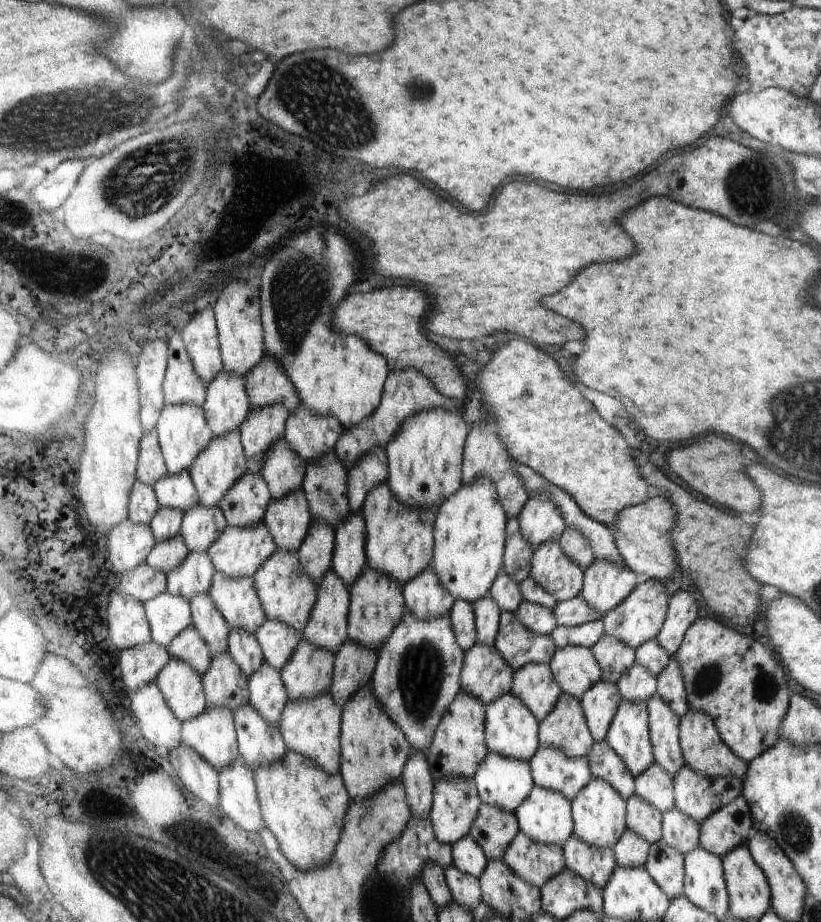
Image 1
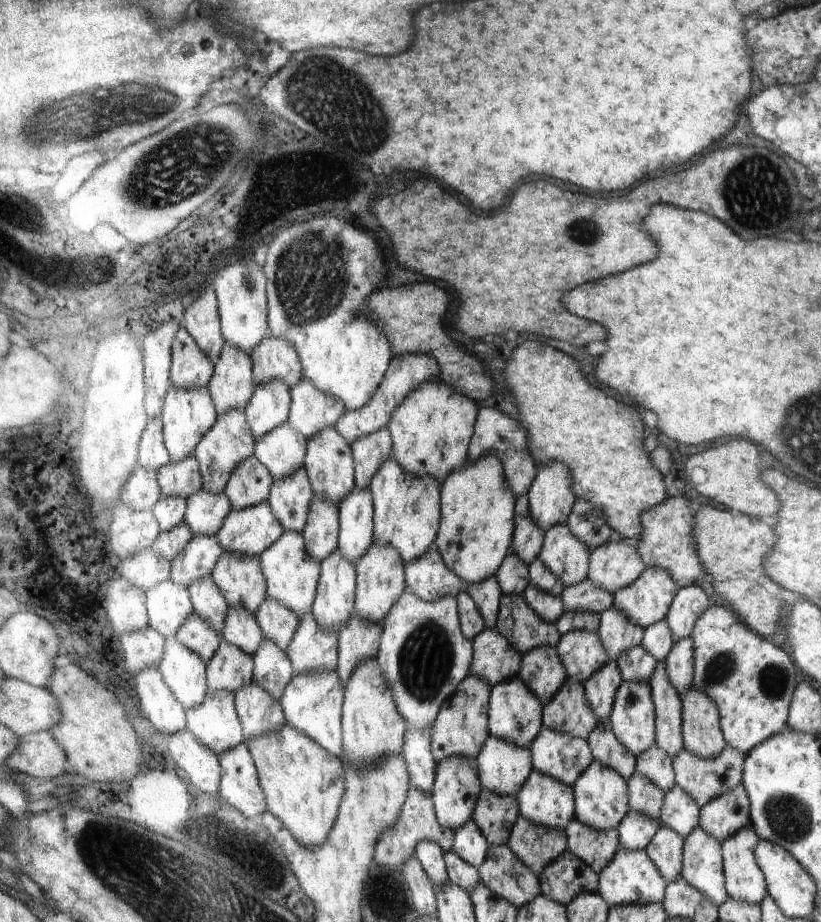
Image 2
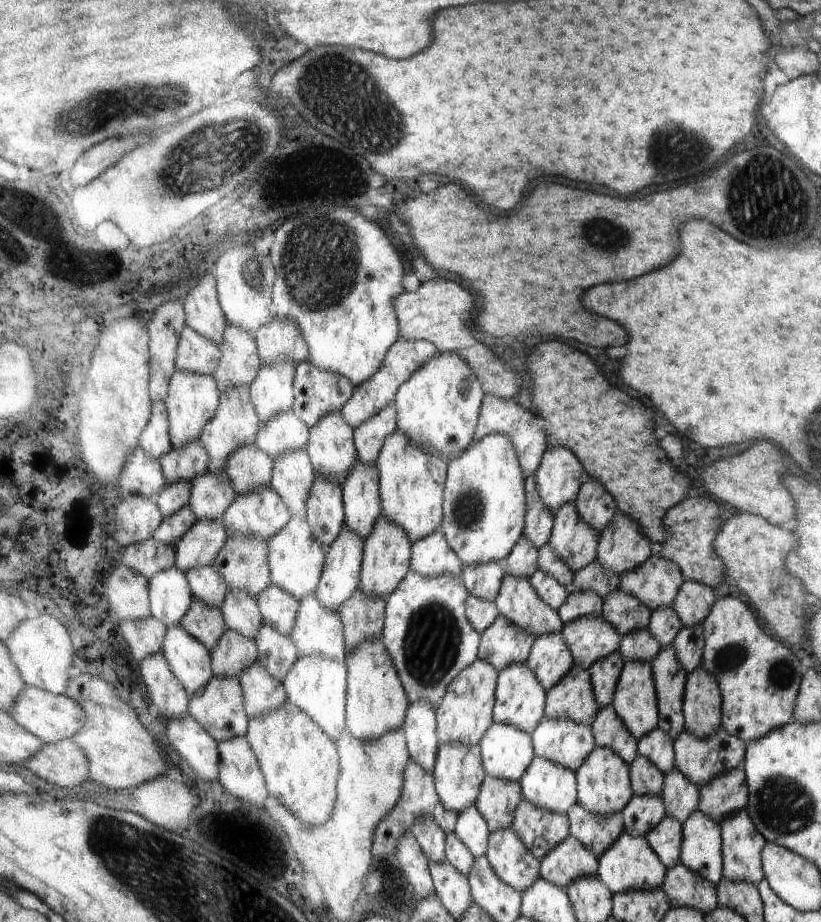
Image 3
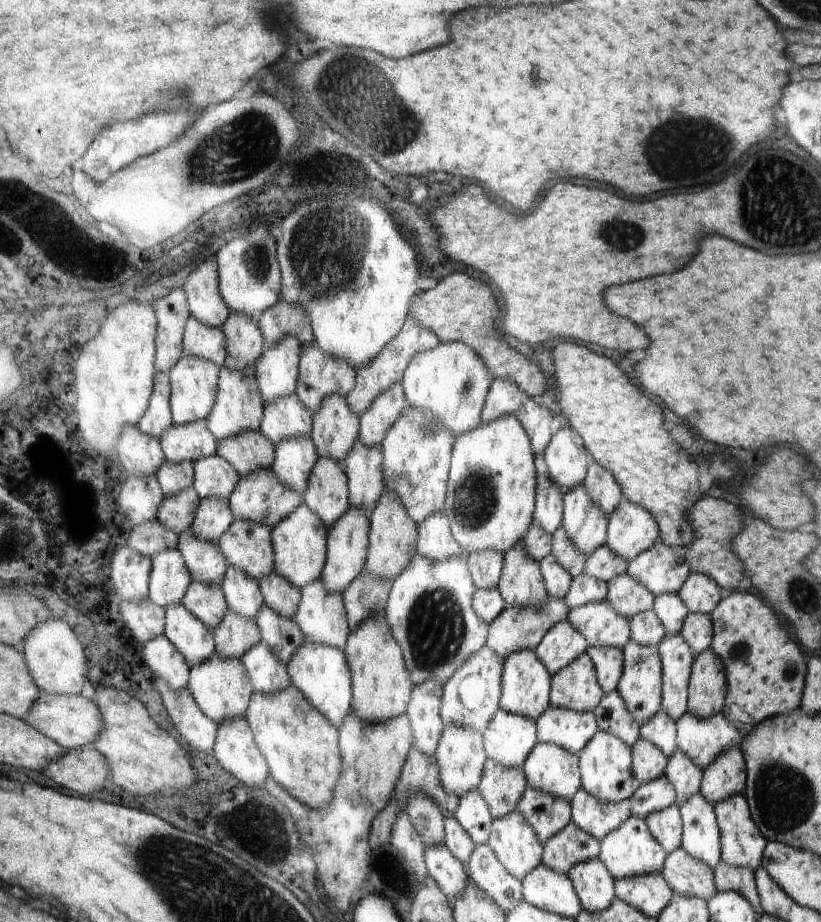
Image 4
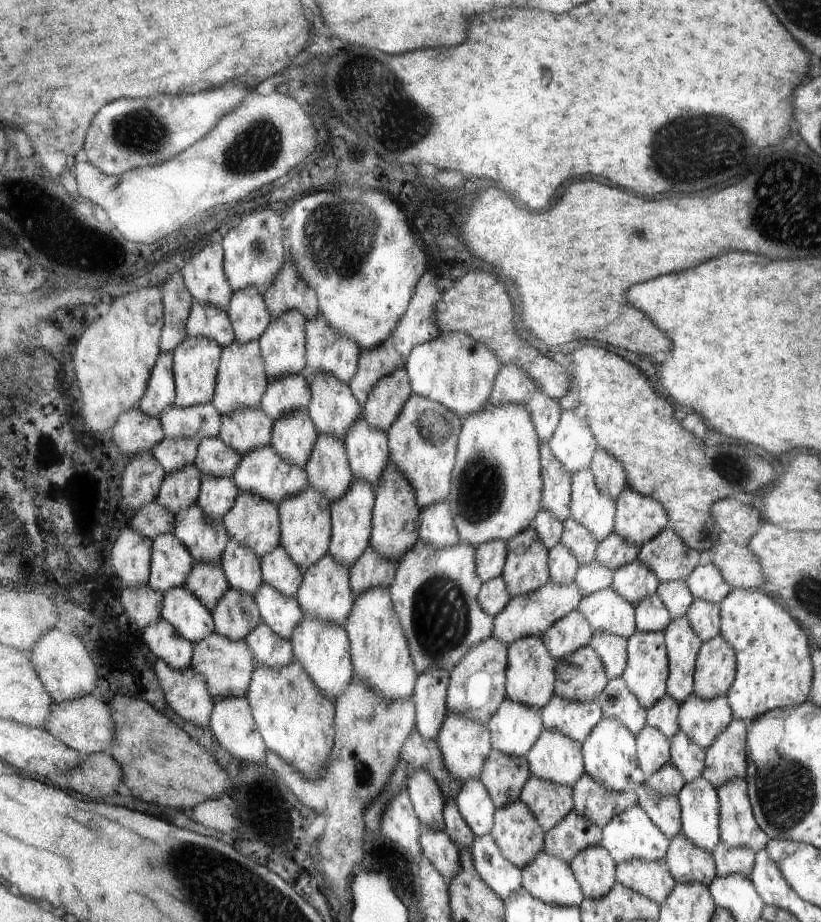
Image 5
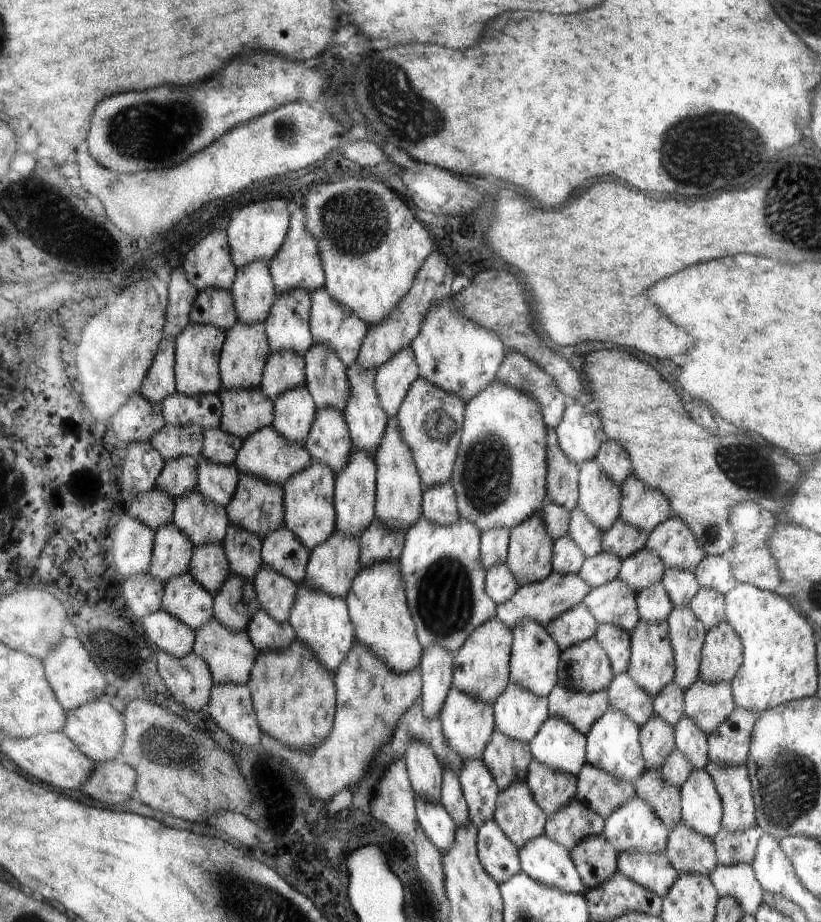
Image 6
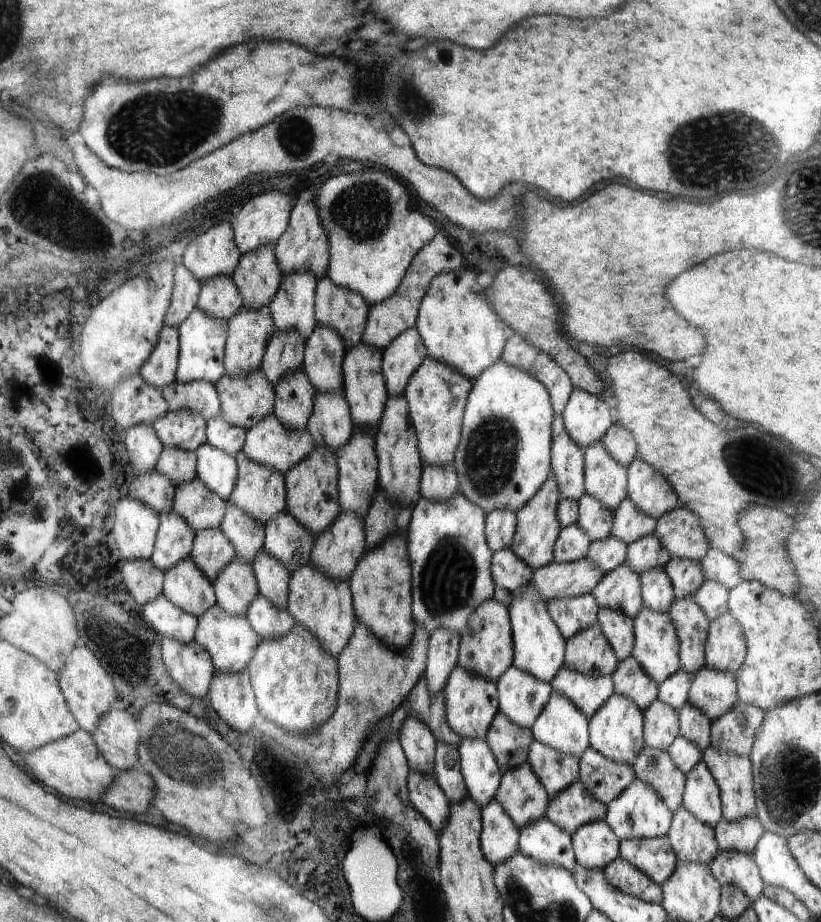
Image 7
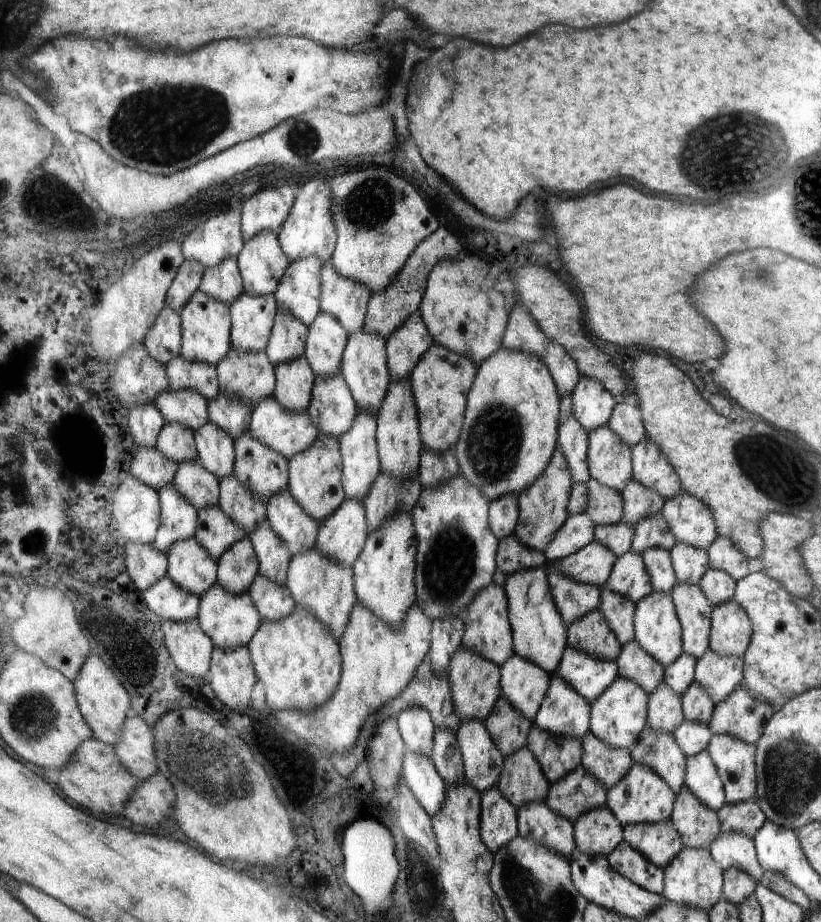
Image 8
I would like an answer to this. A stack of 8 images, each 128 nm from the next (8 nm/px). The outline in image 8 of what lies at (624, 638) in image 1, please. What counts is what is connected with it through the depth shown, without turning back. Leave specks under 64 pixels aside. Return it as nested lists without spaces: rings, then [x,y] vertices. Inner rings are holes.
[[[684,490],[666,499],[661,511],[677,542],[707,549],[719,536],[710,506]]]

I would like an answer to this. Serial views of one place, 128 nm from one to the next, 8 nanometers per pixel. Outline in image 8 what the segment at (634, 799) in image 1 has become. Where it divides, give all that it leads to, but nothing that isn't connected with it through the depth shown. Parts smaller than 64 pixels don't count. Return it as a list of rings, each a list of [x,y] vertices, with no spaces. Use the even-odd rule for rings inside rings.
[[[662,682],[649,694],[648,725],[657,731],[673,733],[684,720],[681,696]]]

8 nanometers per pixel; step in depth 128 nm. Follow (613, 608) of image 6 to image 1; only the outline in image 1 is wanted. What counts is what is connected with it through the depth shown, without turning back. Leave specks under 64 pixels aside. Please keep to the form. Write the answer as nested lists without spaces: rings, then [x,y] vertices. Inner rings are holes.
[[[568,645],[556,650],[556,656],[550,660],[551,671],[555,681],[561,686],[563,693],[568,693],[574,698],[580,699],[594,684],[602,679],[602,666],[591,648],[580,645]]]

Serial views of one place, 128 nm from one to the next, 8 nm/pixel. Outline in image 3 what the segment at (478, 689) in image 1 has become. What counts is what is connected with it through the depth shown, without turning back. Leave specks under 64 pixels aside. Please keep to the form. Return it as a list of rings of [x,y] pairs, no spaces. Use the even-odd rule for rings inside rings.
[[[500,614],[481,634],[479,657],[490,661],[499,674],[510,663],[526,662],[538,638]]]

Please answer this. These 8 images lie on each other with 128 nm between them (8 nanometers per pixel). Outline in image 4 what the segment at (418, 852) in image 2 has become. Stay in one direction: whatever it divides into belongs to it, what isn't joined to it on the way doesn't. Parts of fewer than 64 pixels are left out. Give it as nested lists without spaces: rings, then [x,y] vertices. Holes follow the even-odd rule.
[[[412,795],[407,802],[406,812],[426,847],[443,844],[445,818],[430,797]]]

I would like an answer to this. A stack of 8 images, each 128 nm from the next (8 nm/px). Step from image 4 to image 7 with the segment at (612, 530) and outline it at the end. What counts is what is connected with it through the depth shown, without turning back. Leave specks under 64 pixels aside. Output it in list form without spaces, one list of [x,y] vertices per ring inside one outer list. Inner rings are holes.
[[[640,456],[628,466],[628,497],[642,512],[656,518],[679,506],[679,496],[671,482]]]

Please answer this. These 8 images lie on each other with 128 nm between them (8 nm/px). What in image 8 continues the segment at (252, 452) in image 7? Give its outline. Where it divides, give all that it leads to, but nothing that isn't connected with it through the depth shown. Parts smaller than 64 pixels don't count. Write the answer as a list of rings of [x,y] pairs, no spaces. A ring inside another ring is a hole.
[[[274,394],[264,397],[252,409],[252,420],[249,422],[248,428],[250,432],[266,446],[276,449],[288,460],[294,454],[310,448],[317,437],[320,436],[319,426],[311,419],[307,410],[289,411],[283,409]]]

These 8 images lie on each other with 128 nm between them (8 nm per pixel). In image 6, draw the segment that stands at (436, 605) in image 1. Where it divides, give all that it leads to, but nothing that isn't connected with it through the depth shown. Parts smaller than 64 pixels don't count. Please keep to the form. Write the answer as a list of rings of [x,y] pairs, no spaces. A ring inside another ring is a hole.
[[[451,482],[424,487],[421,514],[439,525],[449,525],[459,519],[457,496]]]

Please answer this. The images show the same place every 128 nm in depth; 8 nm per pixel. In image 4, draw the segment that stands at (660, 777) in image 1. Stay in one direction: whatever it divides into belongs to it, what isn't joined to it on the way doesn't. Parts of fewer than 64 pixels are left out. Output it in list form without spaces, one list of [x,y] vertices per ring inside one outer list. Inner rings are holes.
[[[660,709],[639,728],[640,736],[653,742],[669,759],[677,749],[675,720]]]

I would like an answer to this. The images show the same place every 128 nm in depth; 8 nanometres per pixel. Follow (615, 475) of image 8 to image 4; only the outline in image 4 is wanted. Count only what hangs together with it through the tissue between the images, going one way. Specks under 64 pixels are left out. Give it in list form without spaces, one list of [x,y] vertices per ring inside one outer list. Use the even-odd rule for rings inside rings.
[[[583,482],[563,494],[562,526],[586,556],[606,544],[609,517],[594,504]]]

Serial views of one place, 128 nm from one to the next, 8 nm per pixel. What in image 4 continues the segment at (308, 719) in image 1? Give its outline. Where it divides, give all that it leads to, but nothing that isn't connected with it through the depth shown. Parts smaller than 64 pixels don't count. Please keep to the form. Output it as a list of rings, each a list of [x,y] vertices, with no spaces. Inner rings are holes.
[[[304,641],[287,662],[287,671],[294,686],[297,686],[309,700],[336,728],[353,704],[353,677],[345,651],[328,643]]]

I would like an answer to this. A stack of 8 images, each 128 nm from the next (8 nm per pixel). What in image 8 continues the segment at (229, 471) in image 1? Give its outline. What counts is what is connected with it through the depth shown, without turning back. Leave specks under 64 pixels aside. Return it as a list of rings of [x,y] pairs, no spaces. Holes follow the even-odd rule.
[[[243,292],[232,306],[234,349],[266,350],[276,324],[277,309],[274,294],[253,295]]]

